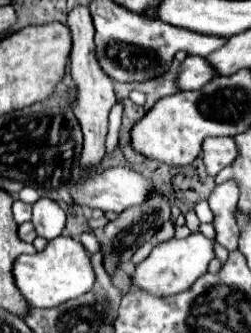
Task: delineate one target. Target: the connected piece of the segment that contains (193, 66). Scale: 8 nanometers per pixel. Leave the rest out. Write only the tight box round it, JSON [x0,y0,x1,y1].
[177,55,215,91]

